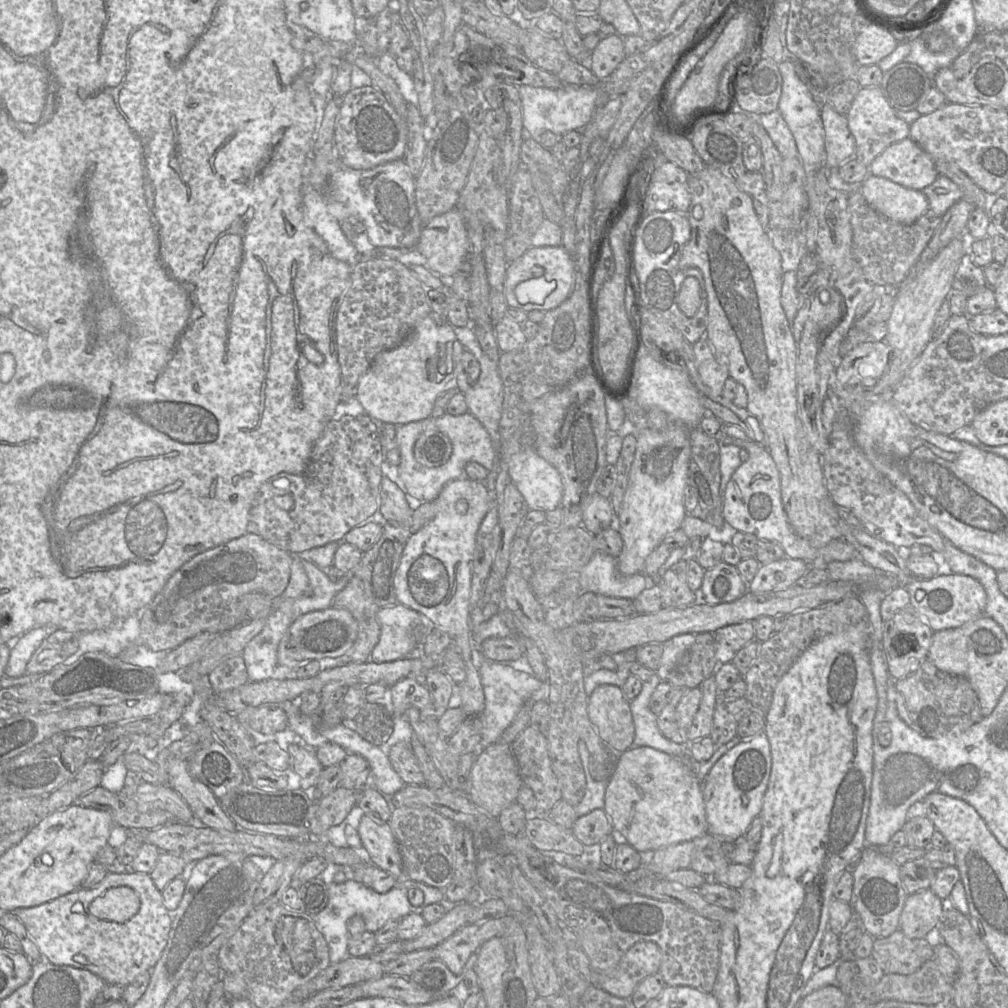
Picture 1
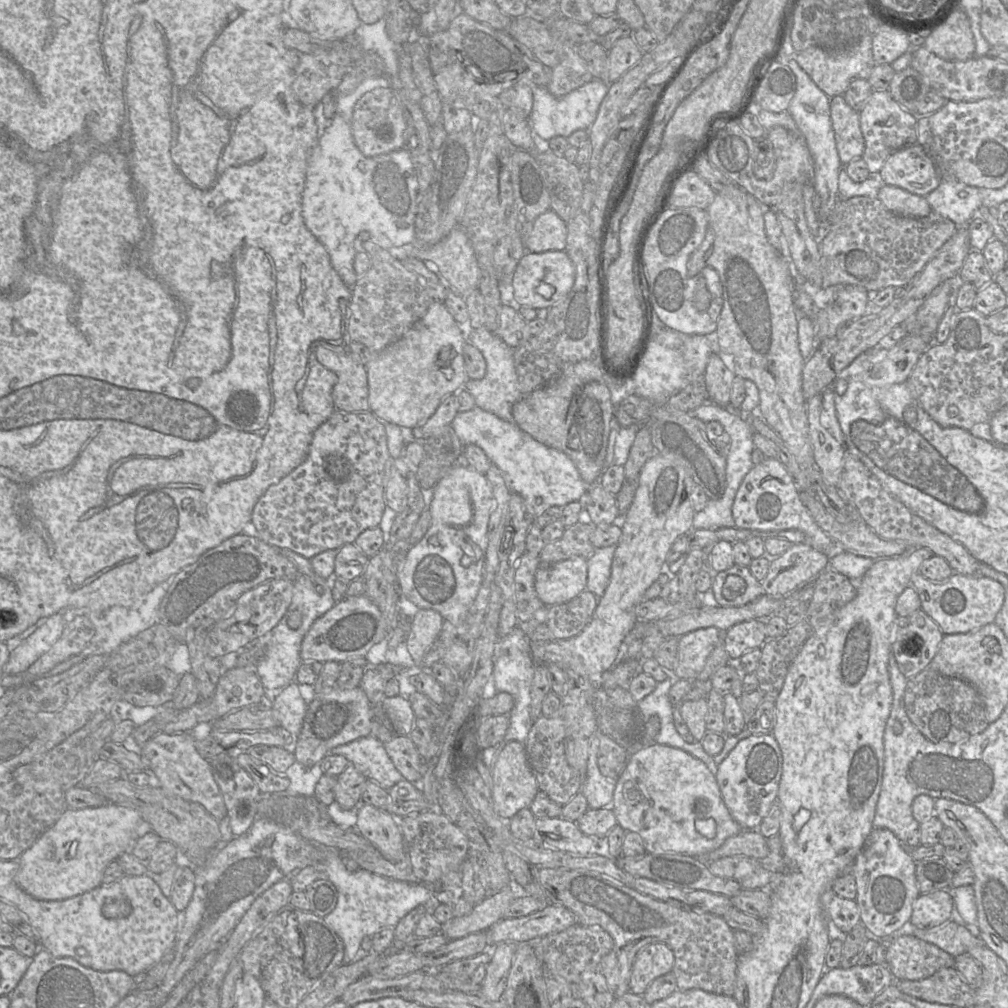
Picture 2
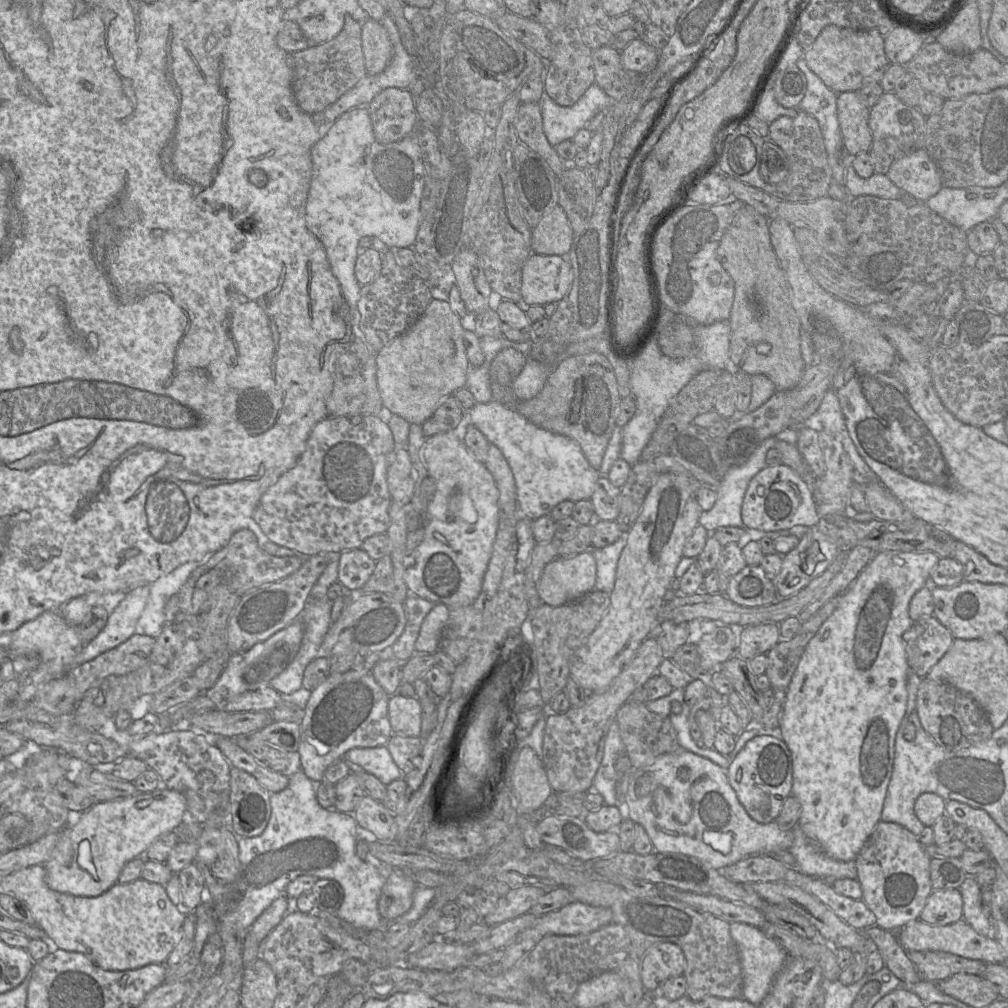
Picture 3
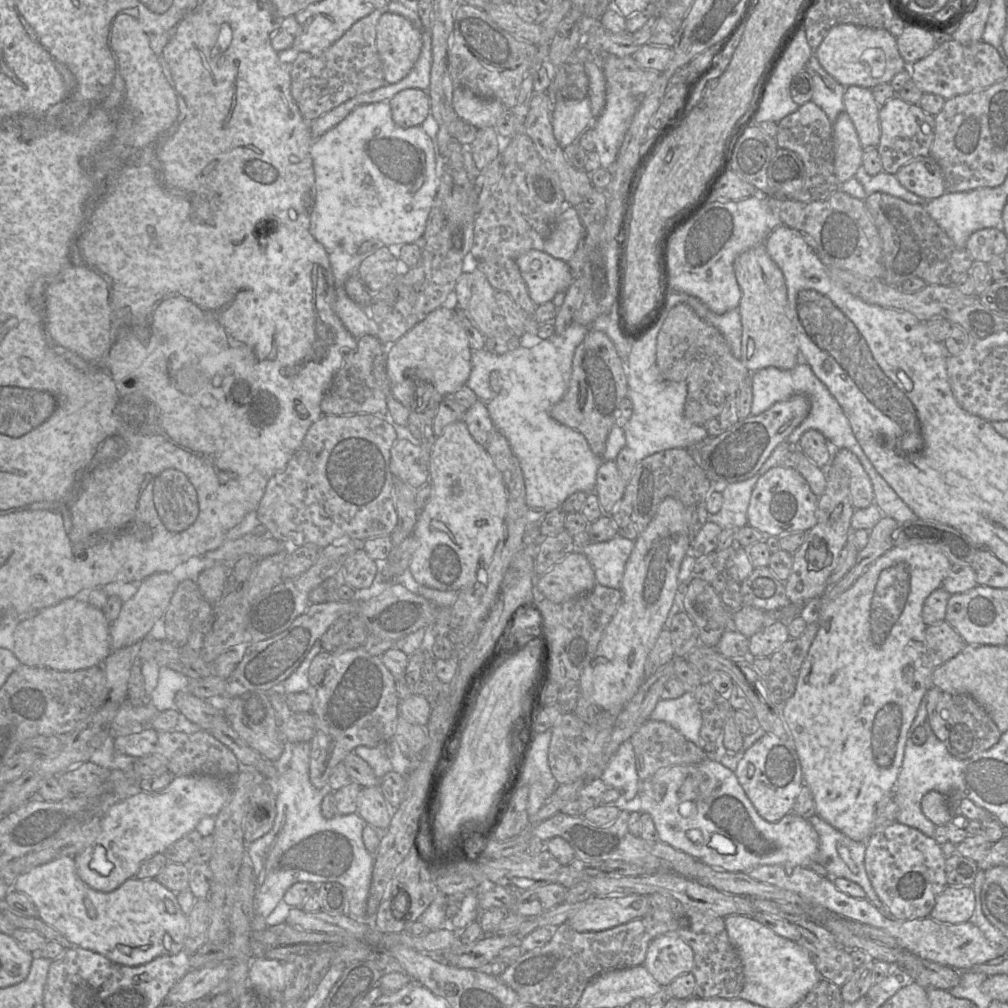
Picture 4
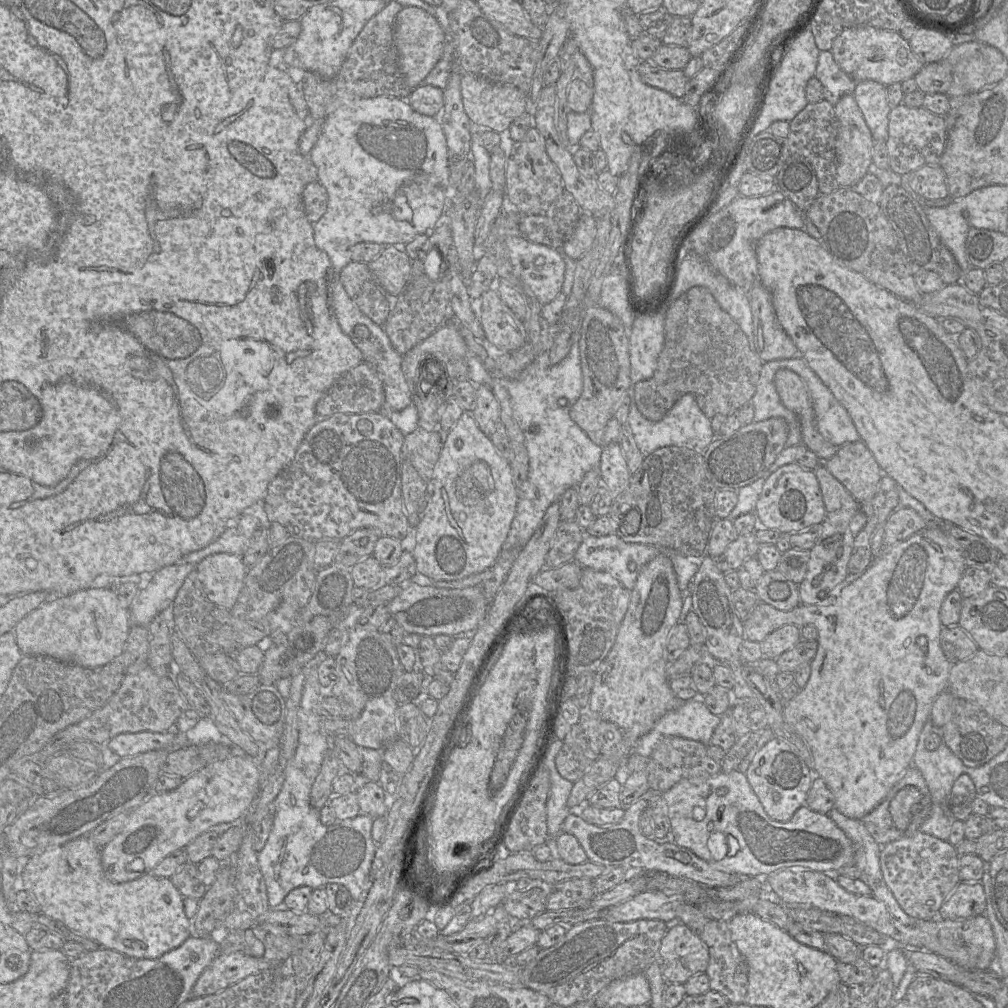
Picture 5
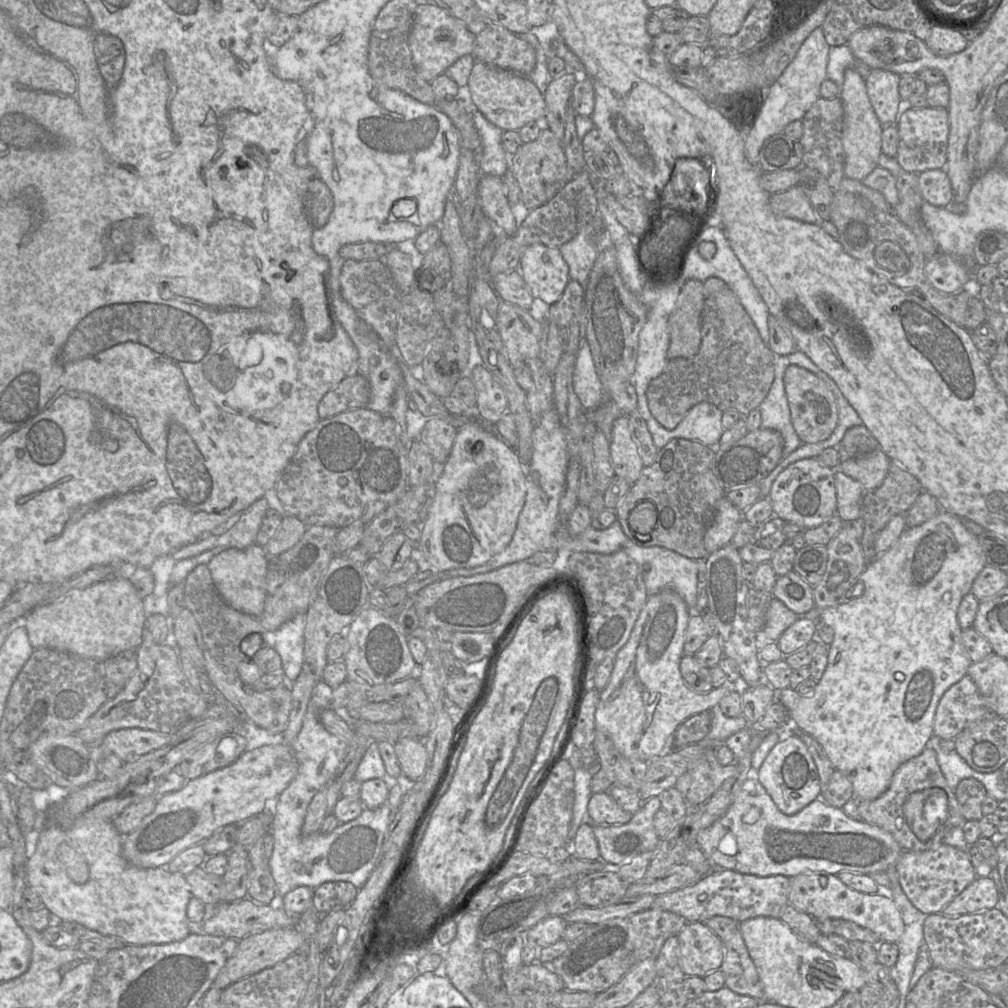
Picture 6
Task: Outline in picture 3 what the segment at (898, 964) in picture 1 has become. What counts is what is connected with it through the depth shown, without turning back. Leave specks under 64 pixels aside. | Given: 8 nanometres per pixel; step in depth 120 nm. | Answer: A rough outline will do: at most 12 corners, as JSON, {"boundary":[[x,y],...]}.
{"boundary":[[907,951],[922,980],[981,975],[985,962],[943,951]]}

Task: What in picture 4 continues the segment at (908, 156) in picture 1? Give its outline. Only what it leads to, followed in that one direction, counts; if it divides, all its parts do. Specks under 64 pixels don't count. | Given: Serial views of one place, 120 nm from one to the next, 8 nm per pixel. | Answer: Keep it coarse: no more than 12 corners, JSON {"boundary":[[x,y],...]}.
{"boundary":[[930,155],[912,159],[894,175],[926,200],[946,192]]}

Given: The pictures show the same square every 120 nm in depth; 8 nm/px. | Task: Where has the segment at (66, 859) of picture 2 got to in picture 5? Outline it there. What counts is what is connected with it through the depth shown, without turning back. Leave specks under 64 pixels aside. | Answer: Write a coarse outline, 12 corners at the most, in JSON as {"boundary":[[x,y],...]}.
{"boundary":[[246,754],[153,793],[101,848],[106,878],[137,879],[260,788]]}

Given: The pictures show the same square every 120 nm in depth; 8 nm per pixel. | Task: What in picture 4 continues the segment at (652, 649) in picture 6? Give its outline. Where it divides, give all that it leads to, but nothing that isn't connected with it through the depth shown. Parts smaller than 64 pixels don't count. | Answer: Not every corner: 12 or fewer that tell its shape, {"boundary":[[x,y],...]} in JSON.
{"boundary":[[666,497],[634,541],[621,602],[579,679],[615,716],[646,679],[688,553]]}

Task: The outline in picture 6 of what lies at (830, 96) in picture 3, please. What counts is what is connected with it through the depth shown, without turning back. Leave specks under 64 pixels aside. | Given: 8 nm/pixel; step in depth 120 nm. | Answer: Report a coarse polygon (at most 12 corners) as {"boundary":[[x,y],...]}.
{"boundary":[[847,44],[830,46],[826,75],[840,93],[847,68],[864,79],[871,71]]}

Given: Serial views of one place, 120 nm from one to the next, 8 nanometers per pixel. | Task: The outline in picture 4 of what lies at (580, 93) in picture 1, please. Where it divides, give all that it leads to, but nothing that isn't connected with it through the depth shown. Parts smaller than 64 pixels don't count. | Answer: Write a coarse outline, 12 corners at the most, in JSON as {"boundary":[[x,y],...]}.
{"boundary":[[556,94],[551,122],[562,148],[594,129],[589,95],[580,102]]}

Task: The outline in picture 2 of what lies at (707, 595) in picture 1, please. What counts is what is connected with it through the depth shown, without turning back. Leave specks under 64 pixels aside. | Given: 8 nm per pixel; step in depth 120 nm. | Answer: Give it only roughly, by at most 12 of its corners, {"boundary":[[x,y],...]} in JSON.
{"boundary":[[748,566],[712,579],[719,606],[743,606],[766,594]]}

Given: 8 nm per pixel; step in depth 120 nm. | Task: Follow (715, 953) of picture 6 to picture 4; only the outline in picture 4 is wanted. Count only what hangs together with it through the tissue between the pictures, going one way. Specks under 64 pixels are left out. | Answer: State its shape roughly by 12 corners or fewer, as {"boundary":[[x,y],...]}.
{"boundary":[[675,935],[648,945],[644,966],[665,988],[691,973],[694,953]]}

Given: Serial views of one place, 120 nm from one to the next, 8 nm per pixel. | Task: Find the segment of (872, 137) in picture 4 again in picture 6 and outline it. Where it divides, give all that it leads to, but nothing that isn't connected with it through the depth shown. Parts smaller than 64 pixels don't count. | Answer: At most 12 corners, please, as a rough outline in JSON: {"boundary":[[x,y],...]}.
{"boundary":[[872,69],[865,79],[873,109],[885,127],[904,107],[901,75]]}

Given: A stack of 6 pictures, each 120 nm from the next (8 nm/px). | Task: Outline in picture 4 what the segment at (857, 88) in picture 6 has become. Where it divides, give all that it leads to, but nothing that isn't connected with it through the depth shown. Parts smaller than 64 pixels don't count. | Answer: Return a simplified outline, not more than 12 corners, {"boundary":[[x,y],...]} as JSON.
{"boundary":[[849,115],[833,123],[840,184],[855,177],[864,152]]}

